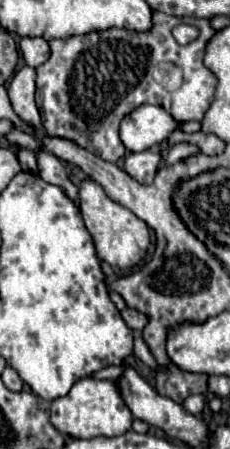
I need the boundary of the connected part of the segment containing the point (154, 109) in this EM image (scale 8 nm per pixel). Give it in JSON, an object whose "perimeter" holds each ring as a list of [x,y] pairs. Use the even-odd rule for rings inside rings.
{"perimeter":[[[143,104],[123,118],[119,134],[129,152],[143,152],[167,140],[177,128],[179,122],[165,108]]]}

